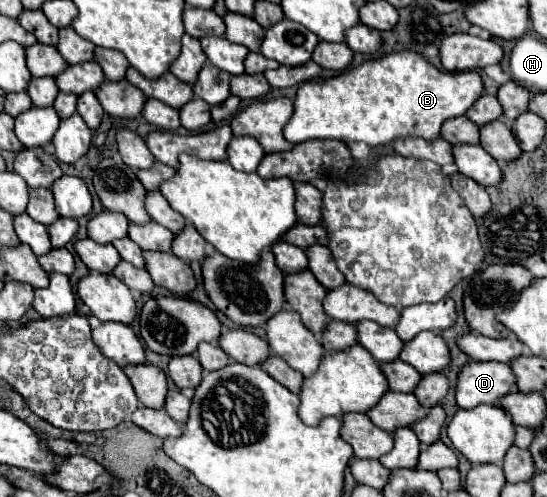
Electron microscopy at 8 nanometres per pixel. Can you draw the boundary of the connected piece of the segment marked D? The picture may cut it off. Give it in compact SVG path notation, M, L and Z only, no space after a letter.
M472 362L460 372L456 386L456 402L470 410L480 404L496 404L504 394L516 390L516 378L510 366L500 362Z

